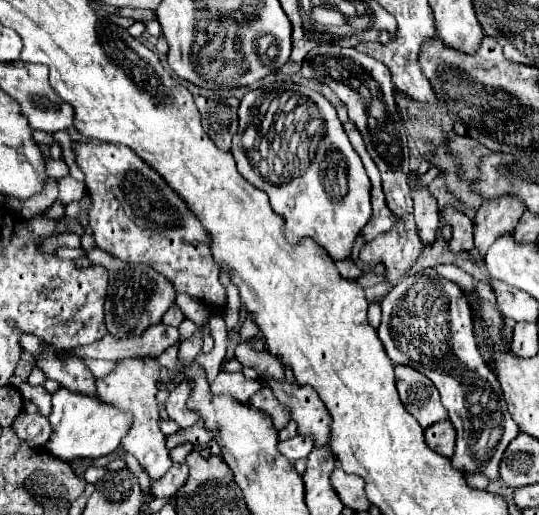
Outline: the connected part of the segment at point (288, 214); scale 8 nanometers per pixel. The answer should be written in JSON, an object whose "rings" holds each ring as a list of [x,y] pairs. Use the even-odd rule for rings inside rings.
{"rings":[[[259,86],[247,92],[239,104],[239,128],[233,136],[231,154],[237,162],[237,170],[269,196],[269,202],[285,220],[285,238],[291,244],[303,238],[313,238],[323,246],[333,260],[349,260],[355,238],[361,234],[365,222],[371,218],[371,182],[361,164],[361,158],[353,150],[335,106],[319,92],[305,86]],[[249,124],[255,124],[257,144],[253,150],[241,150],[241,136]]]}

